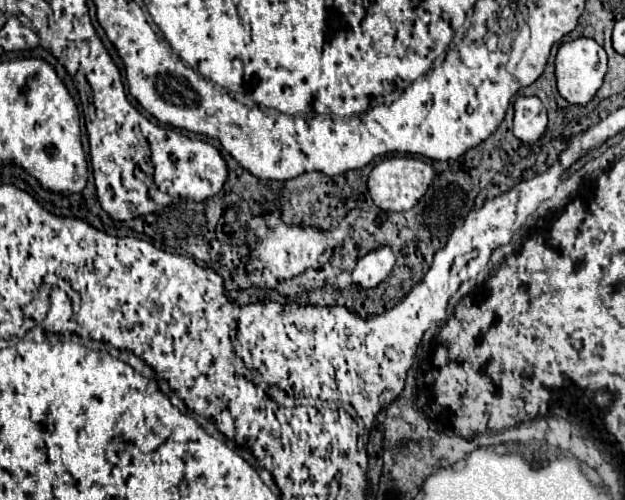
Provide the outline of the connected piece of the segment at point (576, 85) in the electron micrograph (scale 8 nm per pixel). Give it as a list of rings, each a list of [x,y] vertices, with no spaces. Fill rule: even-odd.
[[[575,39],[569,43],[563,43],[557,51],[555,59],[555,77],[557,77],[557,89],[561,97],[565,97],[573,105],[585,105],[589,103],[595,93],[599,91],[603,77],[607,73],[607,53],[605,49],[593,41],[593,39]]]

